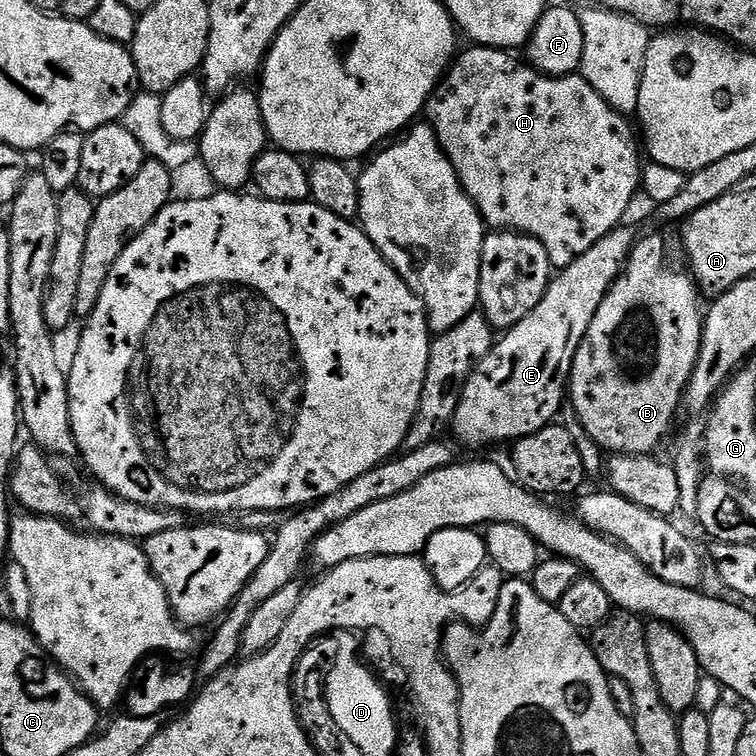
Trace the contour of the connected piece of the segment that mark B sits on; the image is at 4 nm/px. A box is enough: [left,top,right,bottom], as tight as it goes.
[570,236,704,456]

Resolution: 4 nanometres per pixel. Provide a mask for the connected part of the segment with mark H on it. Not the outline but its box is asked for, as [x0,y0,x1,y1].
[426,46,642,270]

